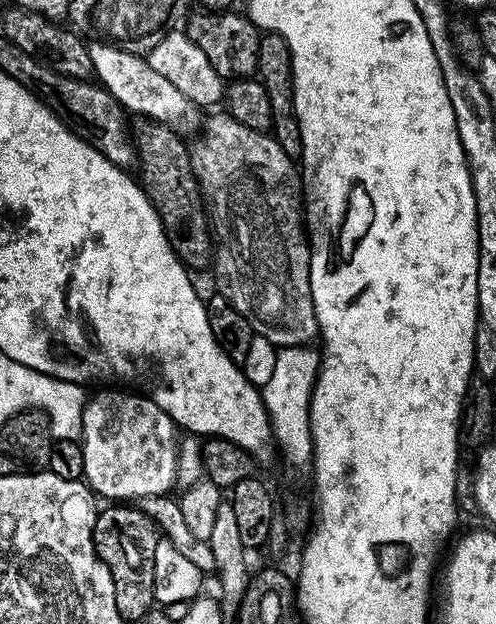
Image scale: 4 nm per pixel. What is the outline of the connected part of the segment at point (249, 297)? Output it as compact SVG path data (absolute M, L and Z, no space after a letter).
M228 113L205 121L204 138L191 143L194 176L204 195L214 239L215 289L246 316L253 334L260 334L276 347L306 346L315 343L320 325L310 292L310 256L302 209L302 174L297 163L276 143L271 133L238 124Z

